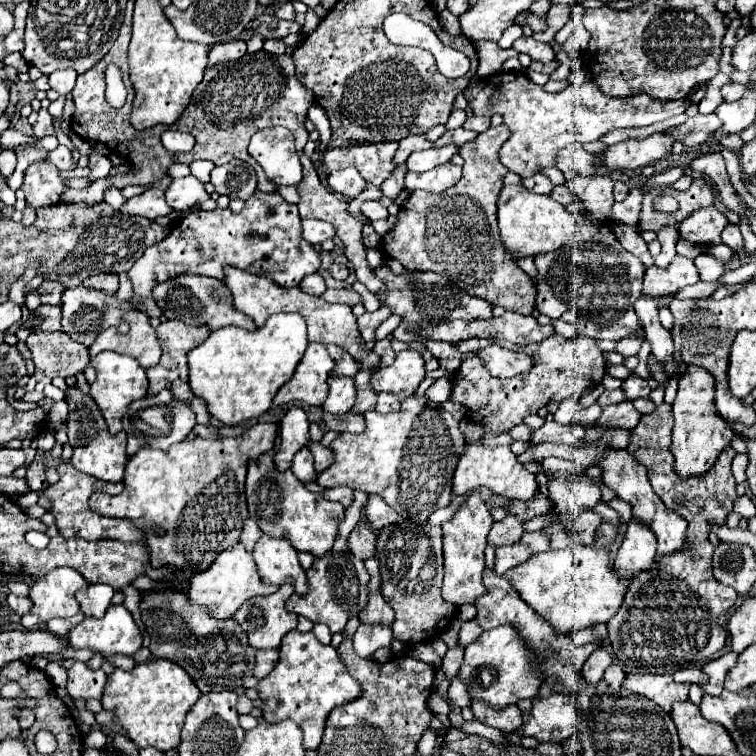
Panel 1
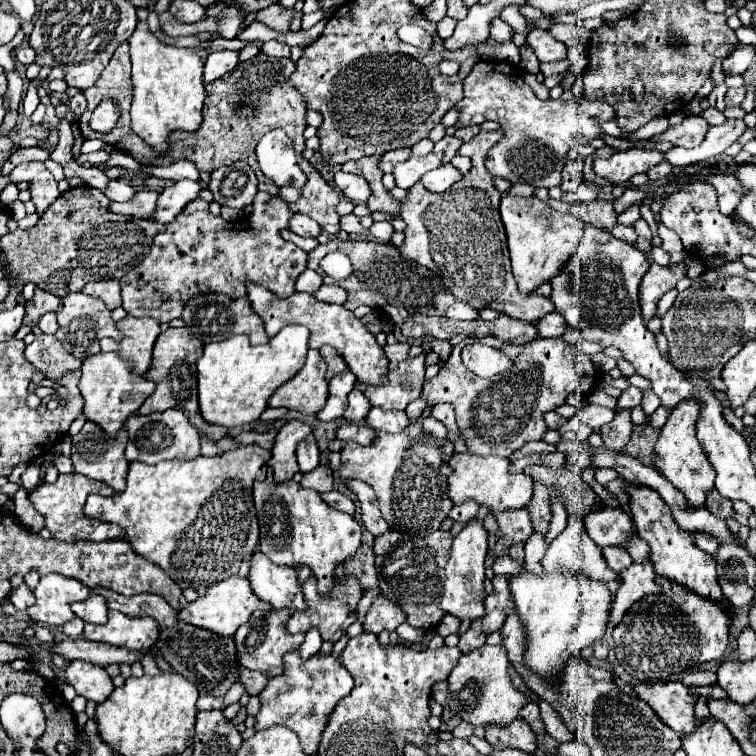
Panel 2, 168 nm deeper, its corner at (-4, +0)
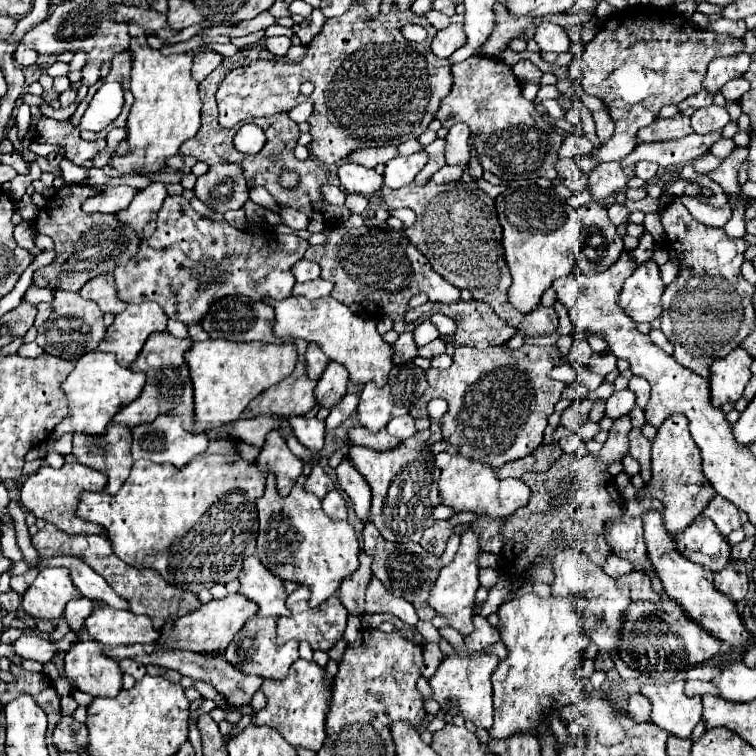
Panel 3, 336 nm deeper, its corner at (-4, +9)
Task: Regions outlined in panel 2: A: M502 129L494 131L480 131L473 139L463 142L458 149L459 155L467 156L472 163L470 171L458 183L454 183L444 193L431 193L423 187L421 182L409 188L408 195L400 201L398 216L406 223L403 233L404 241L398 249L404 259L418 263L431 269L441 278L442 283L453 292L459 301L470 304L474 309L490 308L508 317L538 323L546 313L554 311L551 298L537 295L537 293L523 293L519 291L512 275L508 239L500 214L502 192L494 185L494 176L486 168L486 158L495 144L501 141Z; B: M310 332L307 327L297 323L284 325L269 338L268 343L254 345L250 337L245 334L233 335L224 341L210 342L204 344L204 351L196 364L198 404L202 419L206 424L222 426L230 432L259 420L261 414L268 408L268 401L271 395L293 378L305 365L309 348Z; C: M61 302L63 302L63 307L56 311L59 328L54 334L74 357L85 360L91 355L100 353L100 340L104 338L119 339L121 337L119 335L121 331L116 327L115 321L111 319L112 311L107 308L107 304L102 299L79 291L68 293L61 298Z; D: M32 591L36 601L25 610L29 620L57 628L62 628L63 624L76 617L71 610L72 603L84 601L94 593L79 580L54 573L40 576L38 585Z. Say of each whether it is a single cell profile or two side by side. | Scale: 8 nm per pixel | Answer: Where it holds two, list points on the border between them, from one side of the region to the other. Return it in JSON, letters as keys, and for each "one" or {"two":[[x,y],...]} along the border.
{"A":"one","B":"one","C":"one","D":"one"}

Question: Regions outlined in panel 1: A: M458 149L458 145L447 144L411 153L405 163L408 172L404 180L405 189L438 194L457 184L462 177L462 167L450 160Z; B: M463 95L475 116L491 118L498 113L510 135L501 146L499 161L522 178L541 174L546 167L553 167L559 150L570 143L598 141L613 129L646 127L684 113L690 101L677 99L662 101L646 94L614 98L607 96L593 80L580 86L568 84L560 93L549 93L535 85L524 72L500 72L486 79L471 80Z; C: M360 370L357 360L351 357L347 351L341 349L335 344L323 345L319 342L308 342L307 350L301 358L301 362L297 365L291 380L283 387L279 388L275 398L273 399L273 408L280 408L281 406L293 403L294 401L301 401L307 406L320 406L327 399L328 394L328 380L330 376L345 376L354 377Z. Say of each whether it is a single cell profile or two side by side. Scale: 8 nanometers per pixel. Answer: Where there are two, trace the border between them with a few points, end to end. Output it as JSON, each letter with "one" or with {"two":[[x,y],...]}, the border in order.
{"A":{"two":[[449,162],[434,166],[425,172],[408,172]]},"B":"one","C":{"two":[[326,346],[328,354],[334,361],[331,375]]}}

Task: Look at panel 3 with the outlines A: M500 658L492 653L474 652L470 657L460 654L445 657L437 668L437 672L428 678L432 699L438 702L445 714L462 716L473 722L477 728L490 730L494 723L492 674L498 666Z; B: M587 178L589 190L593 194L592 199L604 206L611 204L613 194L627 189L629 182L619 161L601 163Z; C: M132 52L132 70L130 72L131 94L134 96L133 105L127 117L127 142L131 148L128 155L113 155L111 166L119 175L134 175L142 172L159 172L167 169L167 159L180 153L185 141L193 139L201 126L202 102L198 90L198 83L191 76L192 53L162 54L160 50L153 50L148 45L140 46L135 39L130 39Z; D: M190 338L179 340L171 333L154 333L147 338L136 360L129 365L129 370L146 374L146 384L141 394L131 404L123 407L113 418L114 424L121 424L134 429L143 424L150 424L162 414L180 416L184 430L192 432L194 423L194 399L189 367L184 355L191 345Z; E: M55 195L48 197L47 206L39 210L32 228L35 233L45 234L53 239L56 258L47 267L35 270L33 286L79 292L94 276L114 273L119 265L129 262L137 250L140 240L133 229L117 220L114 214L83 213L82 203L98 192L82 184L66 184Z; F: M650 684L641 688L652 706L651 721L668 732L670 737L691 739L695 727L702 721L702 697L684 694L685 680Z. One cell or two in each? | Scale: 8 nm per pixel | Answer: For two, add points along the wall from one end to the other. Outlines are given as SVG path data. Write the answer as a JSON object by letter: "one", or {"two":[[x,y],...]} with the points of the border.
{"A":"one","B":"one","C":"one","D":"one","E":"one","F":"one"}

